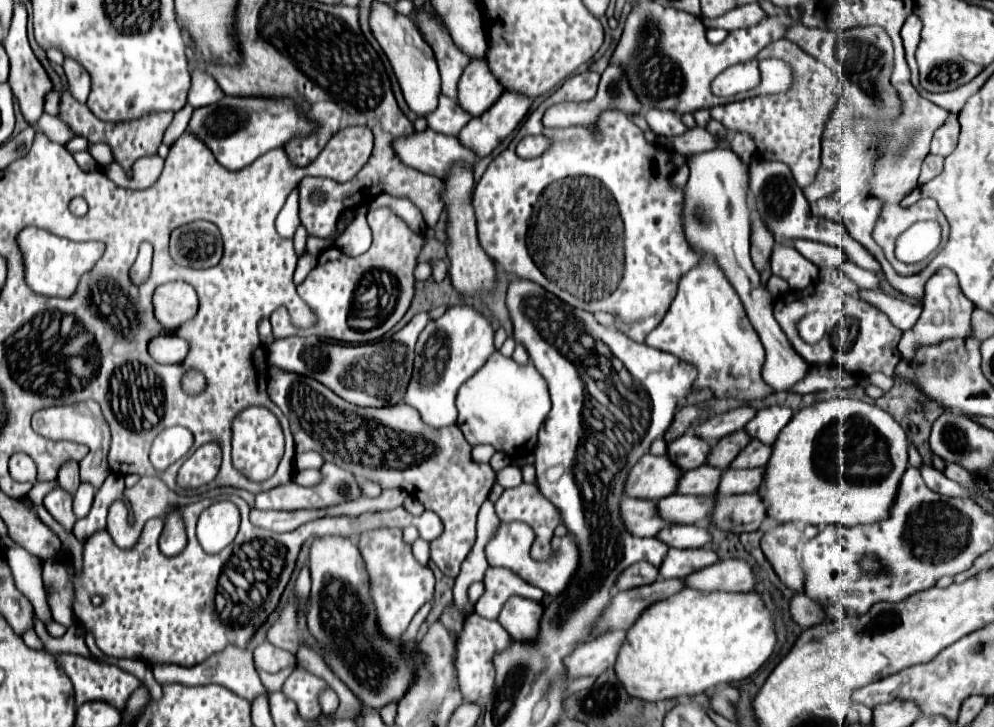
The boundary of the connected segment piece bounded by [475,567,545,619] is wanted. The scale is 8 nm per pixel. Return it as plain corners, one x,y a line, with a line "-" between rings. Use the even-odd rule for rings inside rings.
489,567
485,573
485,593
475,603
475,613
479,613
485,619
497,619
505,601
511,595
521,595
533,601
541,601
545,593
527,581
521,581
515,573
501,567

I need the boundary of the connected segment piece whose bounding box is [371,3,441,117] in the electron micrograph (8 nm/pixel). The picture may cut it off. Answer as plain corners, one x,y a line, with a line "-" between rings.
373,3
371,31
391,61
391,67
397,75
397,81
401,85
401,91
405,95
409,109
417,113
419,117
425,117
427,113
435,111
439,105
439,95
441,95
441,77
439,77
437,61
431,47
423,41
423,37
419,35
411,19
397,15
393,7
387,3

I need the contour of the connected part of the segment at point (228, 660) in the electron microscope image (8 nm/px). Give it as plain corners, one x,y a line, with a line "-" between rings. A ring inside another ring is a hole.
229,647
209,659
205,659
203,663
195,665
195,667
181,667
181,665
175,665
175,663
153,663
153,675
159,683
181,683
181,685
209,685
209,683
217,683
217,685
223,685
227,689
231,689
233,693
237,693
239,697
247,699
247,701
253,701
257,695
261,693
267,693
265,687
261,685
259,681
259,675
255,671
255,665
253,665
253,653
247,649
247,651
241,651
237,647

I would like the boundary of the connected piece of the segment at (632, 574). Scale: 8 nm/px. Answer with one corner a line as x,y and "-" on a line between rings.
639,561
639,563
631,565
627,571
621,573
621,577
617,581
617,589
627,591
627,589
651,585
653,581
657,581
657,577
659,577
659,571
653,565
649,565
645,561

